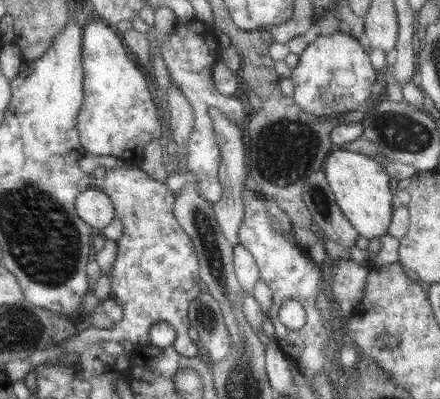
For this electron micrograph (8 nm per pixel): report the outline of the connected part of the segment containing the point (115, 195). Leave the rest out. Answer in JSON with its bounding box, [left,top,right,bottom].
[61,165,201,358]

